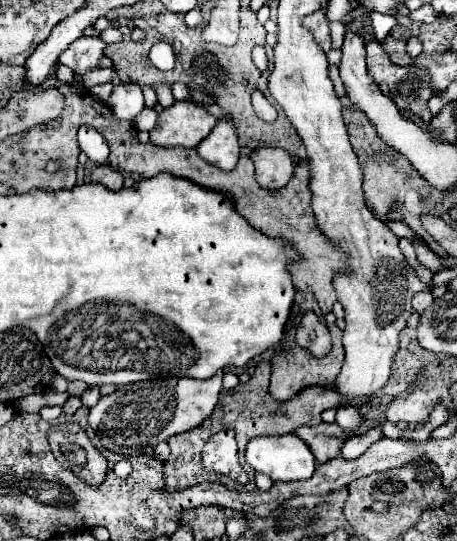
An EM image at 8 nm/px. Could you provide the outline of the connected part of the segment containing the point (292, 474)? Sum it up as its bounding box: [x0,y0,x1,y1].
[245,434,315,482]

